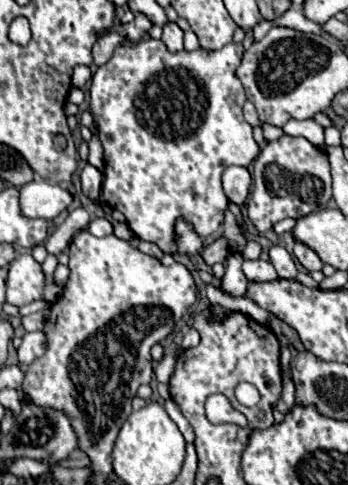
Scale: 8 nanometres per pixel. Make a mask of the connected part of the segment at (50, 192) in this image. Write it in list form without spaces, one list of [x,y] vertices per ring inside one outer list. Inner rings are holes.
[[[32,181],[20,187],[20,211],[28,219],[54,219],[70,203],[72,195],[48,181]]]

